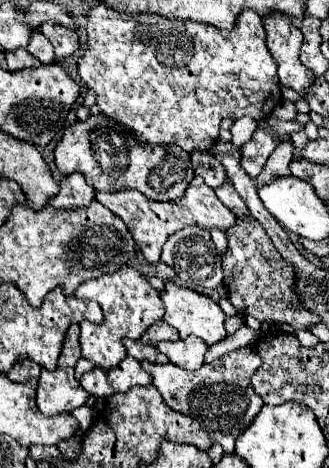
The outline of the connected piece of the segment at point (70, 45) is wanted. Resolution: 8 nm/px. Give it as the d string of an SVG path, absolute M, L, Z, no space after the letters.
M44 21L40 25L40 31L54 45L54 53L56 53L58 59L68 59L78 49L78 35L74 31L70 31L68 27L64 27L64 25Z

